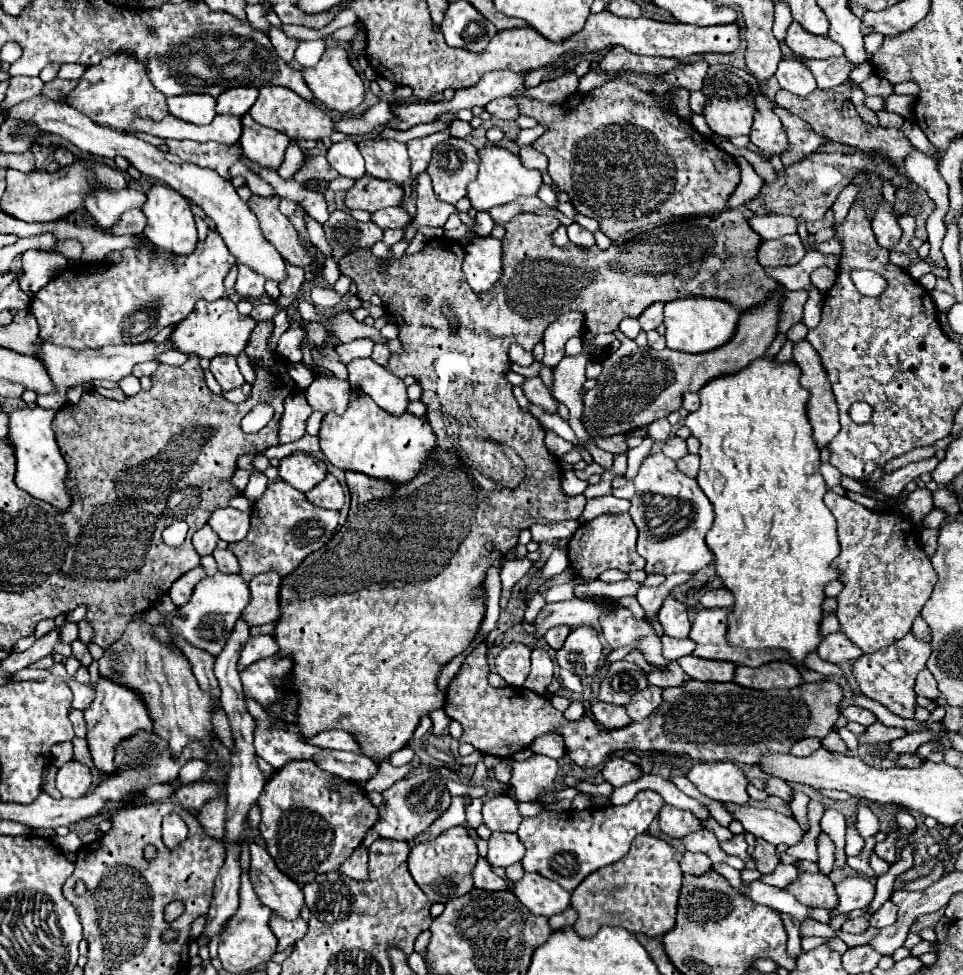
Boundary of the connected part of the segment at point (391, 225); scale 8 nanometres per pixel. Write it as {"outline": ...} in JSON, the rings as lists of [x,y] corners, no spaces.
{"outline":[[[392,207],[392,209],[372,213],[372,221],[382,229],[400,229],[412,221],[412,215],[402,207]]]}

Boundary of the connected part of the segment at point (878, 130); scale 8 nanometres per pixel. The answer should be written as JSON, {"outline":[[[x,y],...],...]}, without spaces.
{"outline":[[[816,89],[812,91],[810,95],[806,97],[796,97],[788,91],[778,91],[776,93],[776,105],[780,105],[782,109],[788,109],[790,113],[796,113],[798,117],[802,117],[806,123],[810,123],[810,127],[820,133],[820,135],[826,135],[828,139],[832,141],[838,141],[838,143],[846,143],[846,145],[854,145],[856,149],[864,151],[864,153],[870,153],[870,151],[880,151],[884,153],[888,159],[894,161],[894,165],[898,167],[898,173],[902,177],[906,177],[904,173],[904,157],[914,149],[912,143],[904,137],[904,133],[900,129],[888,129],[888,127],[870,127],[868,123],[862,121],[862,117],[856,113],[854,105],[846,101],[846,97],[842,93],[836,93],[836,91],[822,91],[822,89]]]}

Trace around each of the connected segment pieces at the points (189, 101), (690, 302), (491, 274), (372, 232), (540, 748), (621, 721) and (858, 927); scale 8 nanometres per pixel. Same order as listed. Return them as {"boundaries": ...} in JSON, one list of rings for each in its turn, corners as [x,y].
{"boundaries":[[[[178,95],[168,97],[166,103],[170,115],[196,125],[206,125],[216,115],[216,99],[212,99],[210,95]]],[[[688,297],[676,299],[664,305],[664,325],[666,325],[666,347],[684,353],[704,353],[720,347],[728,337],[732,337],[738,323],[738,309],[724,299],[712,297]]],[[[482,237],[466,247],[464,275],[476,293],[486,293],[502,277],[502,243]]],[[[346,211],[330,213],[330,219],[324,223],[324,233],[334,259],[344,259],[352,249],[368,249],[383,238],[383,230],[372,221],[356,221]]],[[[542,735],[530,745],[530,749],[534,753],[542,753],[542,755],[548,755],[552,759],[560,759],[566,755],[564,753],[564,741],[560,735]]],[[[598,701],[592,705],[592,715],[594,719],[602,725],[602,727],[608,727],[608,729],[618,729],[618,727],[626,727],[632,723],[632,719],[628,719],[628,713],[626,713],[626,707],[616,707],[612,703],[604,703],[604,701]]],[[[856,917],[856,919],[848,919],[842,925],[842,931],[846,933],[864,933],[868,927],[868,917]]]]}

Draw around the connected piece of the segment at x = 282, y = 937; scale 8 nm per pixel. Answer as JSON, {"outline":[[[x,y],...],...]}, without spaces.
{"outline":[[[272,913],[270,929],[274,931],[280,949],[286,949],[288,945],[294,945],[298,939],[302,939],[308,927],[306,927],[306,921],[302,917],[294,919],[294,921],[288,921],[288,919],[280,919],[280,915]]]}

